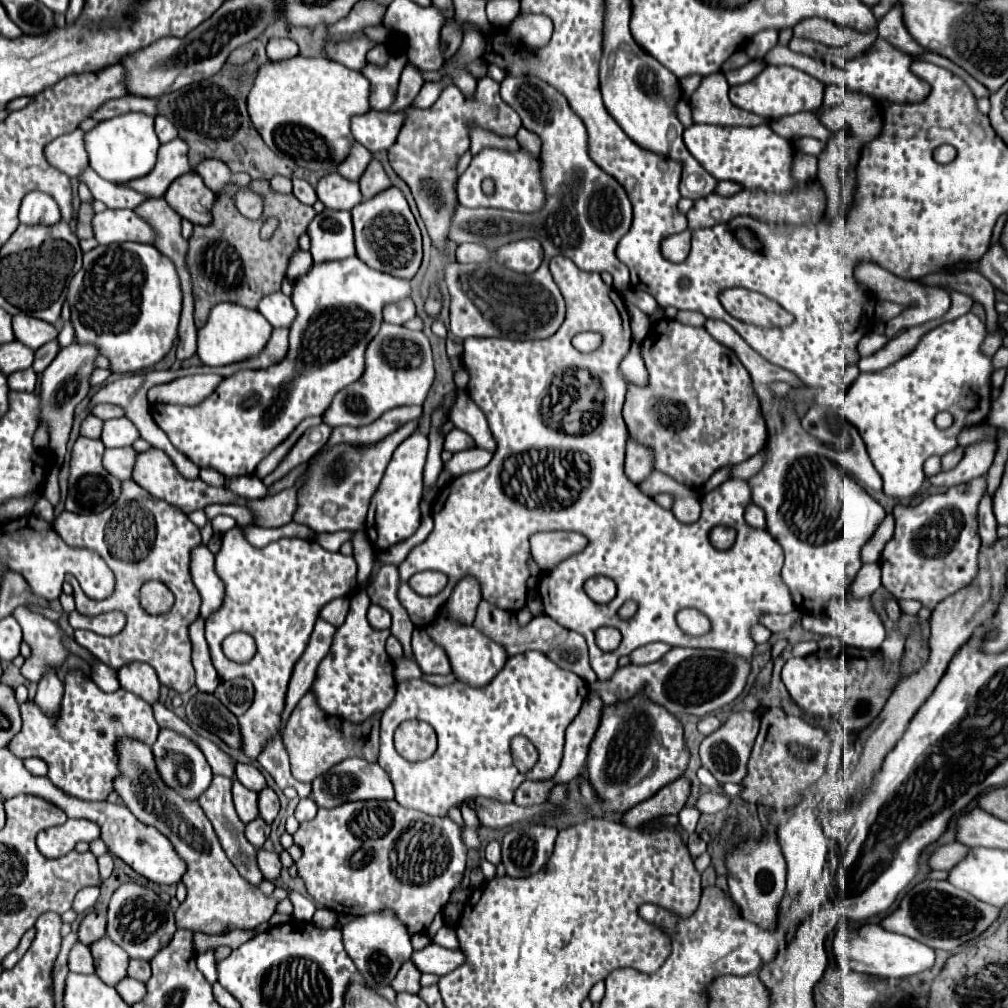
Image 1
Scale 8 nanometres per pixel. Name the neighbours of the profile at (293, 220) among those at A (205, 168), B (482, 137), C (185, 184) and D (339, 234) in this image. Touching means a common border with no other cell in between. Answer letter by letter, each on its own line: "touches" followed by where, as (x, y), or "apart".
A: touches (227, 184)
B: apart
C: touches (210, 214)
D: touches (309, 223)

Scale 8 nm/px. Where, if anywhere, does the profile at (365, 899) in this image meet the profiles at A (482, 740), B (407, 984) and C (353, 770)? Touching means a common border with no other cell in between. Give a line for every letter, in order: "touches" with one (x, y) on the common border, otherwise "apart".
A: touches (418, 810)
B: apart
C: touches (356, 800)

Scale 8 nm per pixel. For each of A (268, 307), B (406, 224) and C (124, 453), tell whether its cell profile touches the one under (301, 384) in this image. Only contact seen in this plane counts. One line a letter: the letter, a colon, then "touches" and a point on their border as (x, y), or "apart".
A: touches (294, 310)
B: touches (380, 270)
C: apart

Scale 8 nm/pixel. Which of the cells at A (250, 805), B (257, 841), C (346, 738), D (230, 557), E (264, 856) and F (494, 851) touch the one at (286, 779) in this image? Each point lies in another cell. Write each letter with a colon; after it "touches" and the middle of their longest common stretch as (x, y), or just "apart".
A: apart
B: apart
C: touches (289, 760)
D: touches (268, 740)
E: apart
F: apart

